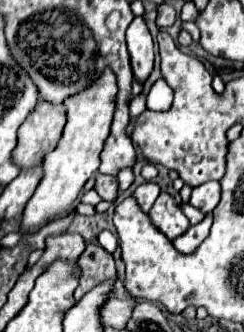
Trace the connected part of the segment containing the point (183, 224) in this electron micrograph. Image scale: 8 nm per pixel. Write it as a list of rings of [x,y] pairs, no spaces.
[[[162,192],[158,196],[154,206],[150,208],[150,218],[170,240],[184,234],[190,226],[190,220],[184,216],[182,208],[176,204],[174,196],[168,192]]]

